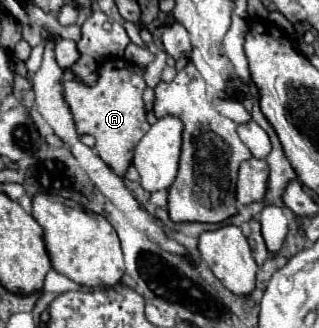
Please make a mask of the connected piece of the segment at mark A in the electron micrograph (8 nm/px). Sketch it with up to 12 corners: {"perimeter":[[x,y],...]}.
{"perimeter":[[104,60],[92,86],[64,72],[78,134],[118,176],[150,130],[144,68]]}

